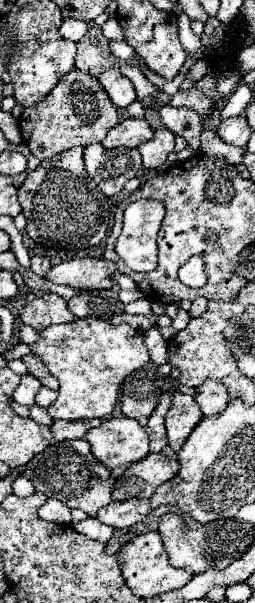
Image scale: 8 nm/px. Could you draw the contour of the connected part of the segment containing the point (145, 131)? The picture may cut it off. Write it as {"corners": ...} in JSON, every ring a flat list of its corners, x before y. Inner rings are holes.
{"corners":[[123,119,117,127,109,131,103,145,113,147,137,147,143,141,153,139,153,127,145,119]]}

